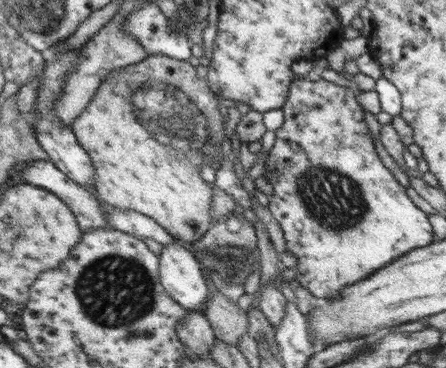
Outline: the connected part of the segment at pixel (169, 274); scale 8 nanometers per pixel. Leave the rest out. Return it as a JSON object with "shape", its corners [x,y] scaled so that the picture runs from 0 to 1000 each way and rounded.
{"shape":[[[388,655],[363,674],[354,704],[361,772],[383,810],[422,845],[455,848],[469,783],[424,663]]]}

